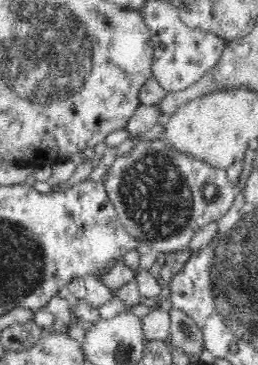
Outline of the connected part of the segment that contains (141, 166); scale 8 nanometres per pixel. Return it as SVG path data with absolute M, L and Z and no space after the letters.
M141 140L131 152L113 158L113 163L104 175L104 188L113 207L116 209L118 221L129 234L134 235L146 250L156 253L177 253L189 246L199 229L211 221L220 220L231 207L237 190L227 179L227 169L217 168L195 158L189 152L183 152L162 140Z

